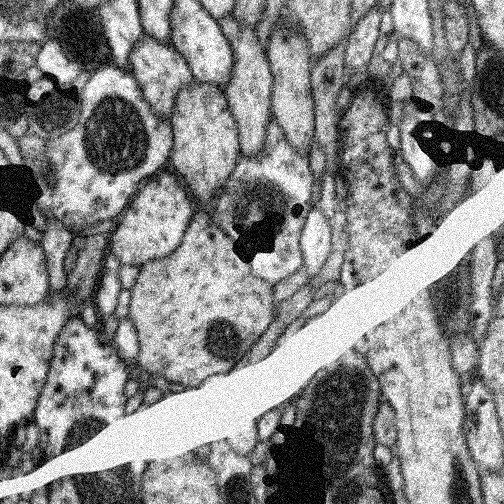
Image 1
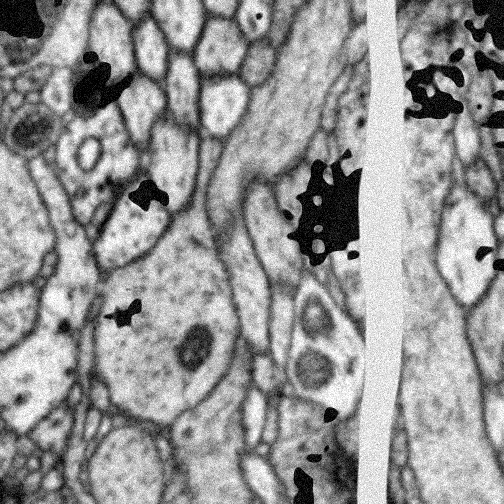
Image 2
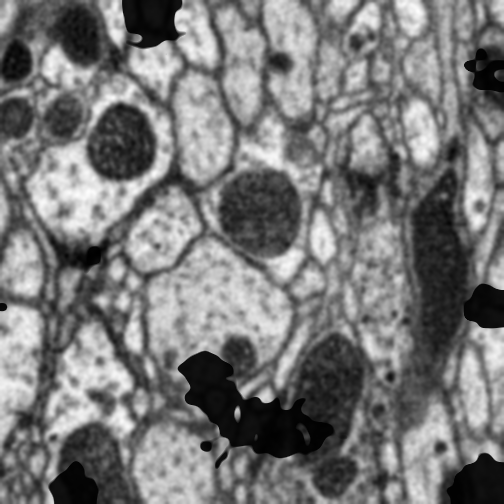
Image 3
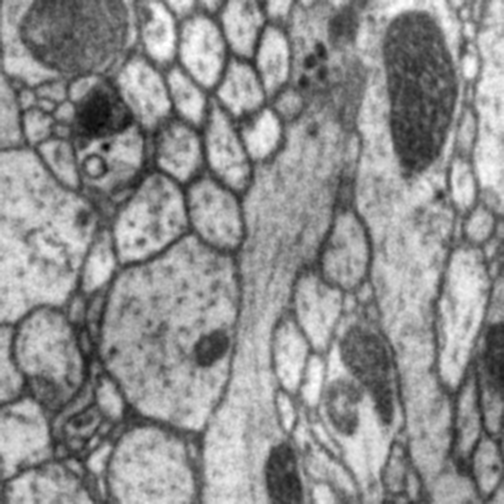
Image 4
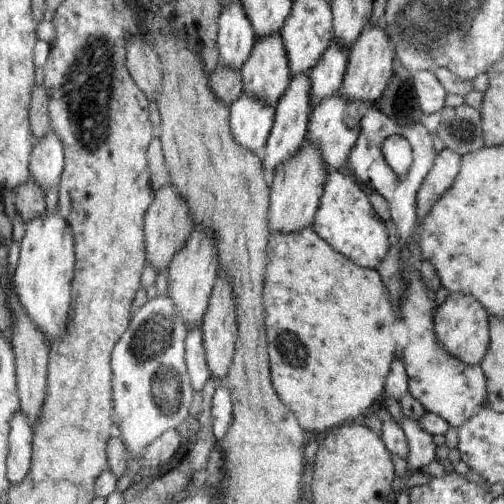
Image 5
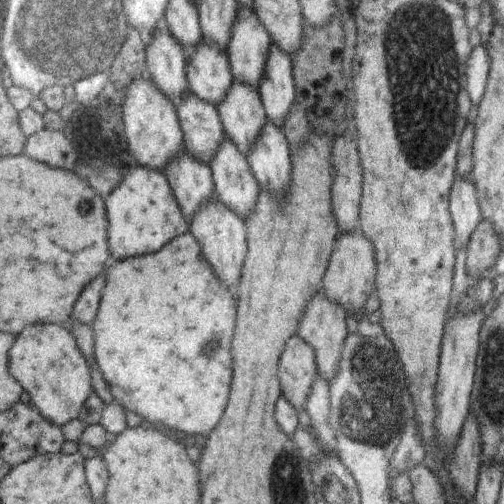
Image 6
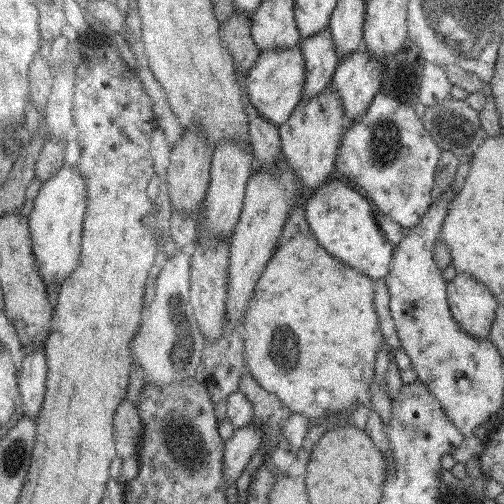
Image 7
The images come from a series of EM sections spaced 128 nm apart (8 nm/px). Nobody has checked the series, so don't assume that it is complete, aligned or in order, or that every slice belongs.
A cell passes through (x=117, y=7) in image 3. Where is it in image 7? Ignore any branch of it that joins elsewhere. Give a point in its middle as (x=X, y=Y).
(x=355, y=80)

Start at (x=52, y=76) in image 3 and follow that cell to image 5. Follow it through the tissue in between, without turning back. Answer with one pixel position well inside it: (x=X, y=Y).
(x=431, y=95)

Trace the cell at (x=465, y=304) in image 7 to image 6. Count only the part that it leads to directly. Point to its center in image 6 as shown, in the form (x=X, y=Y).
(x=50, y=366)

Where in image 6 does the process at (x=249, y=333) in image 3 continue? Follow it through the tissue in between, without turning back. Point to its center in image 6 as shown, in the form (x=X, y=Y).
(x=163, y=333)

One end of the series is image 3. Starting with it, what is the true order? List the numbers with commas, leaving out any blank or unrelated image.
3, 1, 7, 2, 5, 4, 6

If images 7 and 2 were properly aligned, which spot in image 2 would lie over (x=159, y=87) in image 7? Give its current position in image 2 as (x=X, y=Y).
(x=331, y=87)

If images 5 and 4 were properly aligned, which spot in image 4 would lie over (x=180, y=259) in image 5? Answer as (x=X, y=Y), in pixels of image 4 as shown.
(x=323, y=259)

